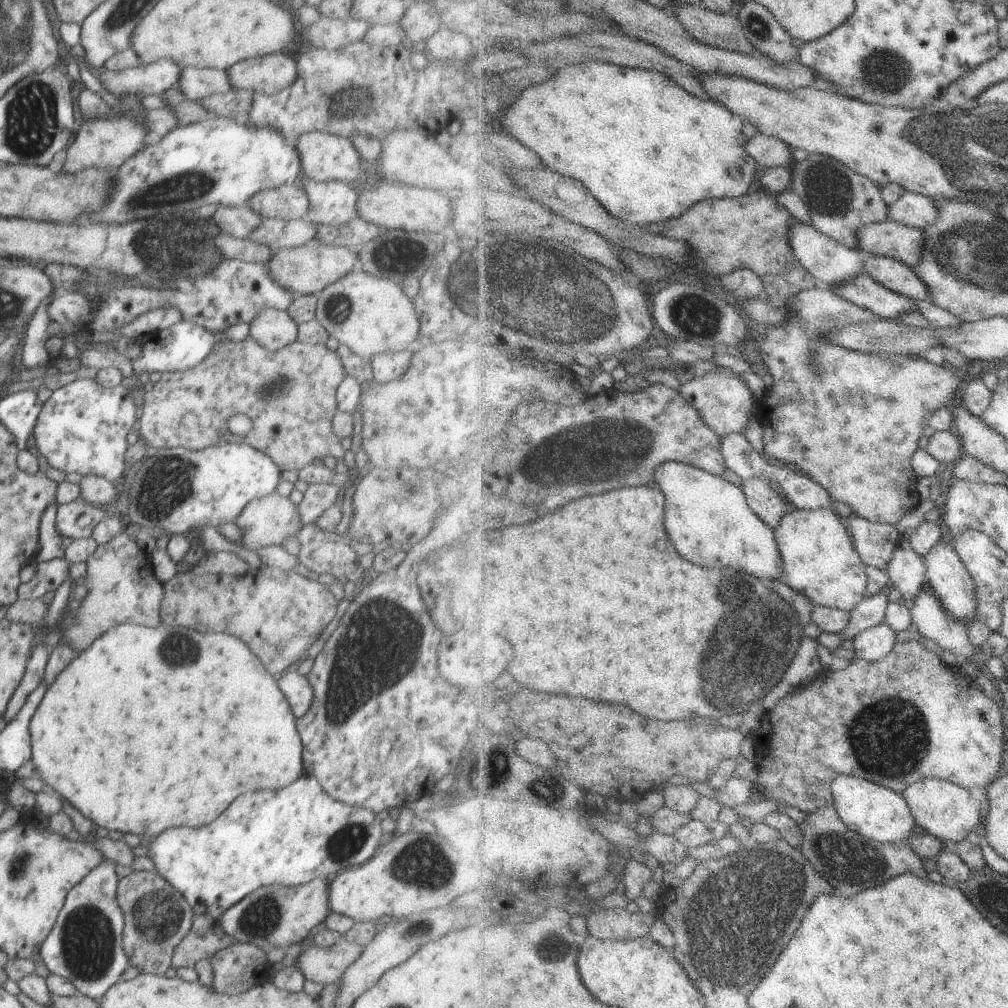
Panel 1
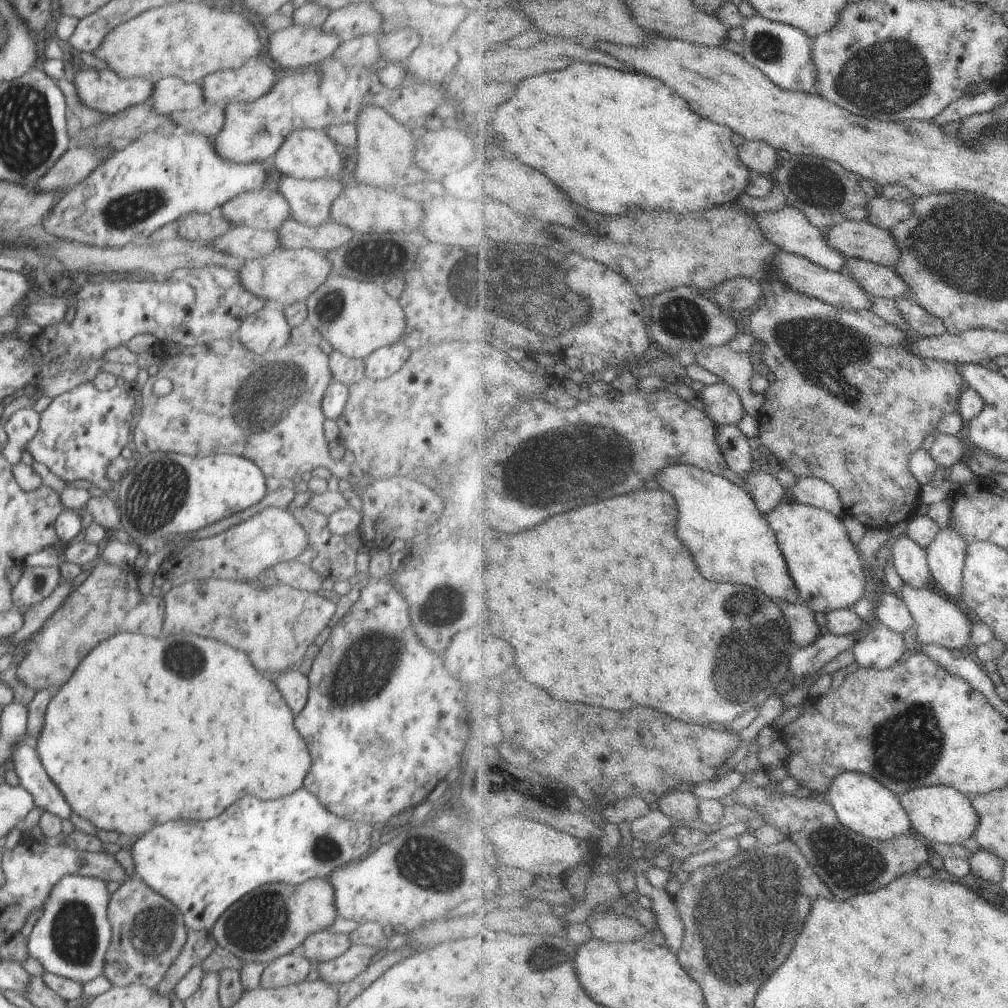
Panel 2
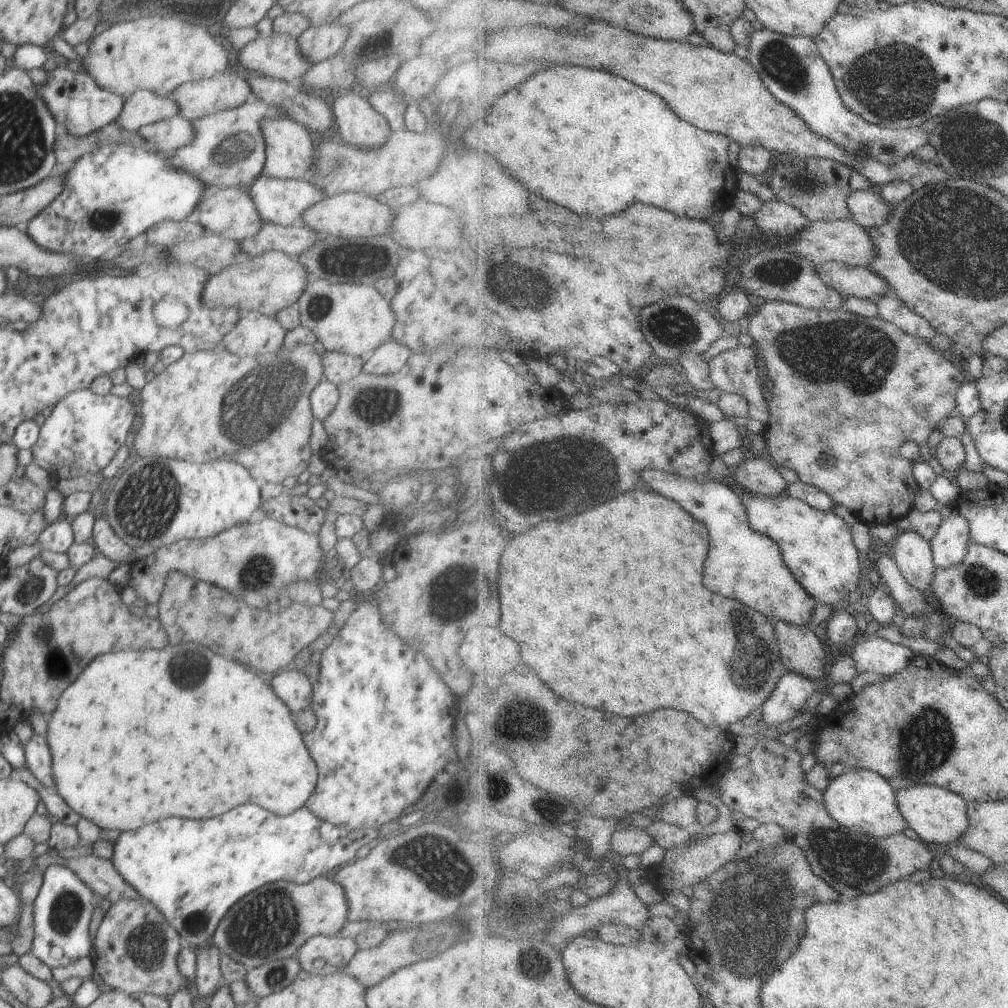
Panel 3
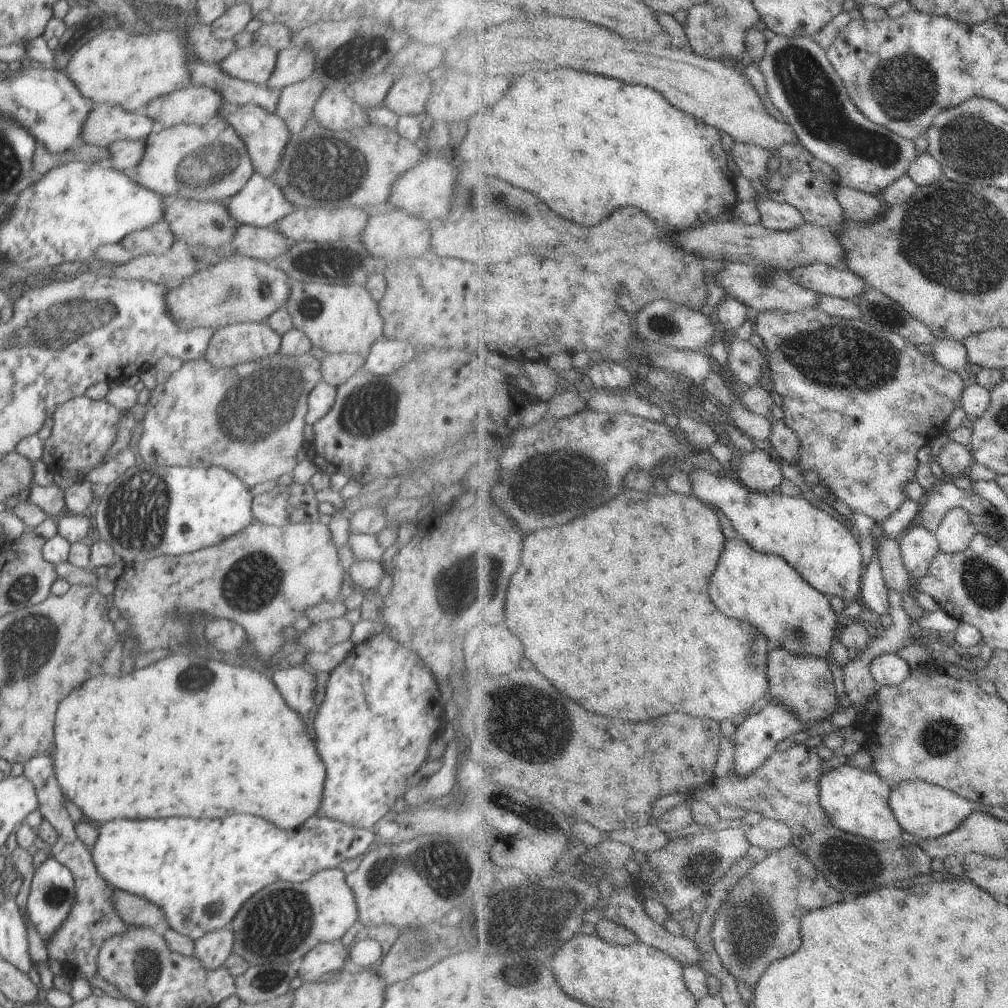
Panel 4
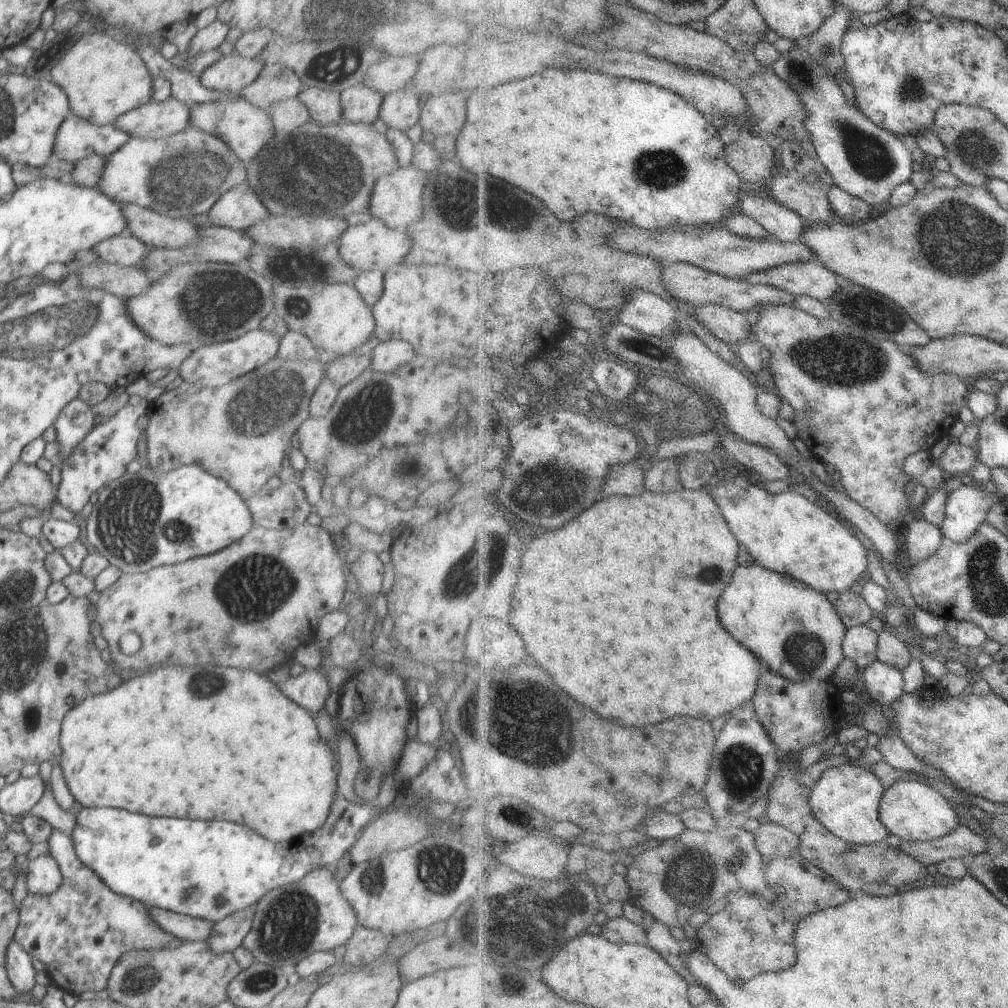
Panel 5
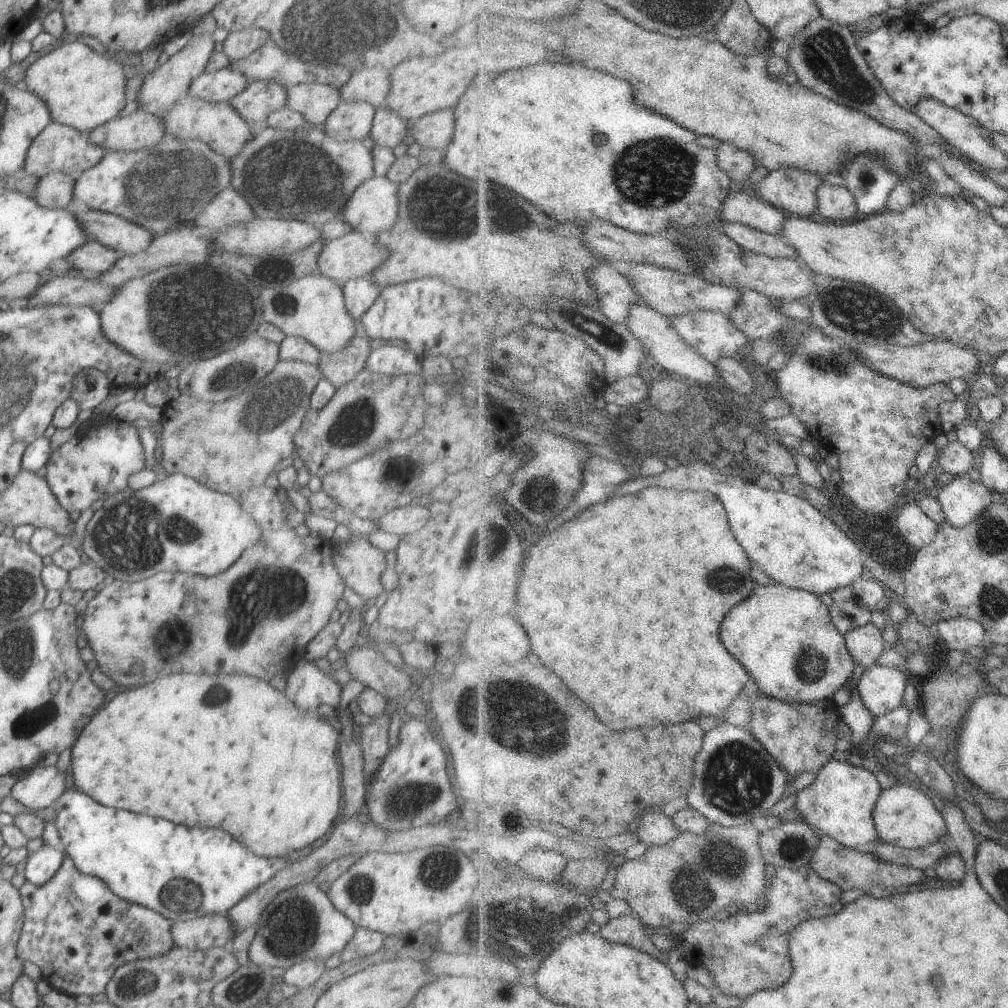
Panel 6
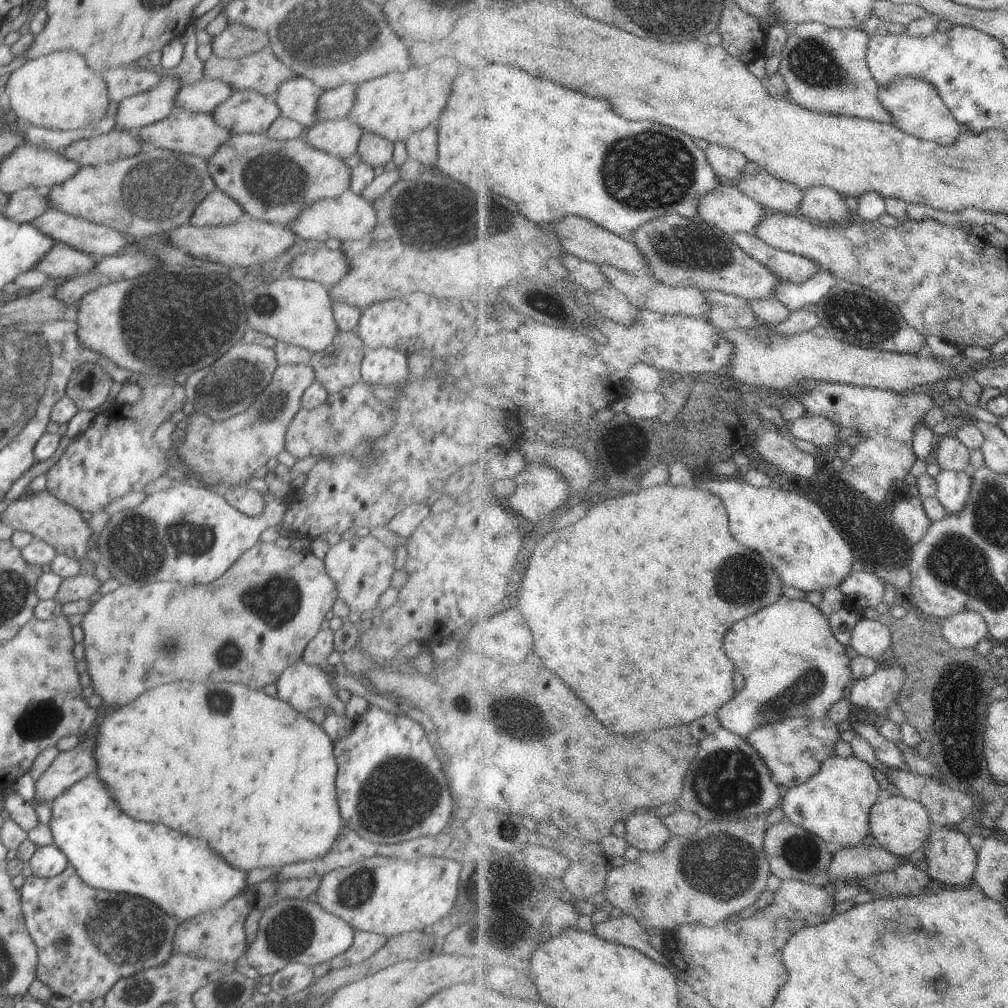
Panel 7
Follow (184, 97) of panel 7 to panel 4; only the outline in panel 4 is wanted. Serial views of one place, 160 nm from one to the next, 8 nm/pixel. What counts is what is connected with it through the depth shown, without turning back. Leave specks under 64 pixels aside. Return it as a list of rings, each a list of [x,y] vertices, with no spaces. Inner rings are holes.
[[[268,45],[238,47],[219,63],[219,67],[232,78],[264,85],[273,73],[277,54],[278,51]]]

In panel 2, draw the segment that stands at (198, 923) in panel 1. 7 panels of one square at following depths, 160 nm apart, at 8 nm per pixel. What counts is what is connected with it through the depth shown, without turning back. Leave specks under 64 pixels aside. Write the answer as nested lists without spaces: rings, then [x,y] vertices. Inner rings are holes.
[[[187,931],[187,939],[178,955],[170,965],[160,984],[156,986],[156,993],[168,997],[178,982],[194,965],[202,965],[203,960],[209,956],[217,946],[217,940],[210,931]]]

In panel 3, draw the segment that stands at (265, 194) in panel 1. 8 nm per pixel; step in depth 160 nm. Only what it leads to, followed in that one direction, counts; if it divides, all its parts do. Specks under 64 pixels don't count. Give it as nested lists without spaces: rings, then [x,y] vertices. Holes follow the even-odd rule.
[[[214,189],[200,200],[196,210],[198,210],[198,223],[202,224],[207,232],[220,234],[225,238],[230,238],[230,240],[242,241],[246,238],[253,238],[260,232],[262,224],[265,223],[260,218],[260,214],[258,214],[258,210],[256,210],[256,206],[254,206],[246,189]]]

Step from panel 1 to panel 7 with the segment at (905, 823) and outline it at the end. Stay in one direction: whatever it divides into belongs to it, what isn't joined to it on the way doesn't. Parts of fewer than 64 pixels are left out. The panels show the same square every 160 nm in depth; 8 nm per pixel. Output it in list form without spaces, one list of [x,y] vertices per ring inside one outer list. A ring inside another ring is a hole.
[[[854,755],[848,758],[836,756],[829,758],[810,782],[786,792],[782,805],[794,824],[817,834],[826,842],[851,847],[862,844],[862,840],[871,834],[871,812],[879,802],[880,790],[882,784],[870,762]]]

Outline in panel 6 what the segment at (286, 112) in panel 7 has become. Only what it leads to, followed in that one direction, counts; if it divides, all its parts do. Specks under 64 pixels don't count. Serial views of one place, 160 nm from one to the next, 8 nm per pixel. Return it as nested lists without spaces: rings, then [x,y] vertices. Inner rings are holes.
[[[299,84],[286,91],[287,107],[302,114],[309,126],[322,126],[341,101],[339,91],[328,84]]]

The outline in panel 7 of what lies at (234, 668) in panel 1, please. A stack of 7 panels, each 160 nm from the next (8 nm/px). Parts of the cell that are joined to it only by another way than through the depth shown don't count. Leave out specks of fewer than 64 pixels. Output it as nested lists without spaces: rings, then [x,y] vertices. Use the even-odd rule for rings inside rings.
[[[221,680],[218,684],[166,684],[166,686],[160,686],[160,688],[152,688],[148,690],[146,694],[142,694],[140,698],[136,698],[132,704],[120,708],[120,710],[105,710],[104,714],[101,715],[101,719],[98,725],[95,727],[96,740],[95,748],[95,757],[97,758],[97,770],[96,774],[101,778],[101,783],[105,784],[105,787],[112,792],[112,796],[118,800],[118,804],[122,806],[122,810],[136,818],[136,820],[146,820],[146,822],[166,822],[164,826],[172,828],[174,830],[180,830],[188,836],[194,836],[194,838],[204,838],[206,842],[214,844],[212,850],[216,850],[222,859],[225,859],[229,865],[232,865],[235,869],[240,869],[243,871],[252,871],[256,868],[281,868],[281,870],[288,865],[293,865],[299,862],[304,861],[313,861],[315,858],[326,856],[329,853],[329,850],[332,848],[333,842],[338,838],[338,835],[341,833],[341,830],[344,828],[344,820],[342,818],[339,802],[336,800],[336,776],[338,776],[337,770],[337,760],[334,756],[334,745],[333,741],[326,735],[324,730],[322,730],[320,725],[316,725],[304,714],[299,713],[295,708],[292,708],[287,702],[281,701],[277,696],[274,698],[268,696],[264,691],[255,691],[250,689],[248,686],[237,683],[229,683],[227,681]]]

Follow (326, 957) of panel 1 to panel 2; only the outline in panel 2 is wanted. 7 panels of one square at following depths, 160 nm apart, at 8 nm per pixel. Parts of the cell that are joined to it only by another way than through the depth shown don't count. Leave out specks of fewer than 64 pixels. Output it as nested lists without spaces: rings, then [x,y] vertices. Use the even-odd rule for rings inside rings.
[[[352,944],[342,956],[336,957],[336,960],[318,964],[320,978],[338,988],[364,972],[380,950],[382,949],[375,946]]]

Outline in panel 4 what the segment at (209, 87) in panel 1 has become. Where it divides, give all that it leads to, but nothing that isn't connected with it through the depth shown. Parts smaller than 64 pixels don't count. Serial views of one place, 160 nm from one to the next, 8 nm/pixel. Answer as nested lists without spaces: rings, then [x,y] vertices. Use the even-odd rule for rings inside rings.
[[[106,103],[94,104],[81,130],[81,144],[109,146],[116,141],[140,141],[157,129],[144,112],[126,112]]]

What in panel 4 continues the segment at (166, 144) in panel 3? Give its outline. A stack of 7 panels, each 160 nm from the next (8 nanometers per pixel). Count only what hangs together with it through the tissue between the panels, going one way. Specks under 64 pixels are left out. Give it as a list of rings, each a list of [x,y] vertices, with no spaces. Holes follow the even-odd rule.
[[[147,140],[116,141],[108,146],[110,158],[106,164],[120,172],[130,174],[139,165],[142,155],[145,156]]]

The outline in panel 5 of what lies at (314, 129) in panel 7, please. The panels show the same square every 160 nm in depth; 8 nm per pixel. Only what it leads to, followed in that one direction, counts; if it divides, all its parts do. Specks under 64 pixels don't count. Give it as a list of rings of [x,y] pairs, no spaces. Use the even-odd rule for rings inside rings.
[[[363,84],[345,89],[341,92],[342,120],[373,126],[382,101],[382,94]]]

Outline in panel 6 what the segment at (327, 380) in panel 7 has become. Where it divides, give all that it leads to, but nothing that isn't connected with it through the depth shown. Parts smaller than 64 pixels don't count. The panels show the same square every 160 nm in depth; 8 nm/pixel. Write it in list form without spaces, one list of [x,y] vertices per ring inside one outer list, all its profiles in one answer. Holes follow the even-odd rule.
[[[362,326],[356,328],[356,336],[352,342],[346,346],[344,352],[340,352],[338,357],[331,357],[327,366],[321,369],[321,374],[330,381],[337,389],[340,386],[354,379],[365,367],[368,354],[362,350],[368,350],[368,338],[364,336]]]

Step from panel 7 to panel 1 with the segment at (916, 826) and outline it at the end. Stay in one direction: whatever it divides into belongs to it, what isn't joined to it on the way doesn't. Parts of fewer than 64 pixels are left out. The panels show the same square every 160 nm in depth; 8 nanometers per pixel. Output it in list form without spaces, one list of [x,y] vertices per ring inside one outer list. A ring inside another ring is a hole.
[[[924,779],[920,784],[914,784],[903,794],[911,804],[918,824],[927,833],[938,839],[943,839],[948,844],[955,845],[968,838],[968,834],[983,820],[980,813],[984,804],[974,800],[967,788],[942,779]]]

